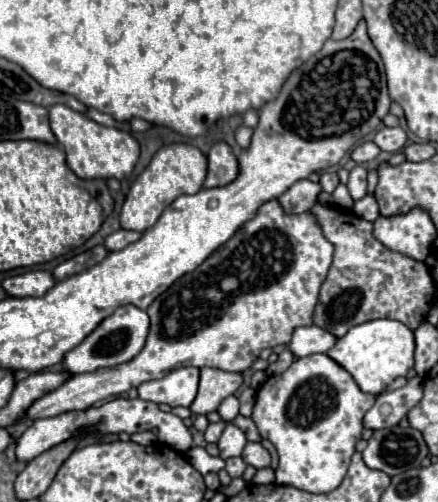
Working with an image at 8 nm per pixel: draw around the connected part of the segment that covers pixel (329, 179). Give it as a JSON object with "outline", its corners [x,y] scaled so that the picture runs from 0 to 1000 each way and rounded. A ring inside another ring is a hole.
{"outline":[[[740,343],[740,347],[731,351],[731,371],[735,371],[740,382],[758,386],[763,375],[772,371],[772,347],[767,347],[767,343]]]}

